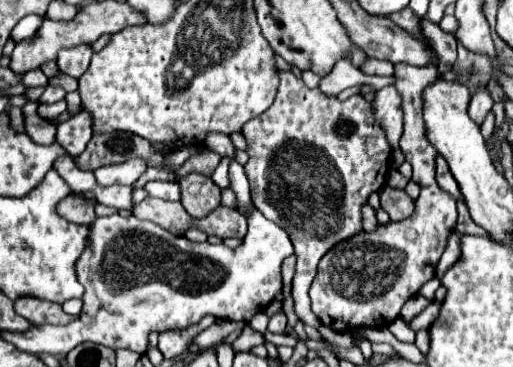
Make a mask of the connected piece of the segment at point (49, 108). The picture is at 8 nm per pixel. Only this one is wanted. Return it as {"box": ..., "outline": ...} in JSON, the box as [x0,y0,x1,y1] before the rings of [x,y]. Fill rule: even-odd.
{"box":[38,99,66,119],"outline":[[[62,99],[62,101],[56,101],[56,103],[40,103],[38,105],[38,115],[42,117],[42,119],[54,119],[56,115],[60,115],[62,111],[66,111],[66,101]]]}

